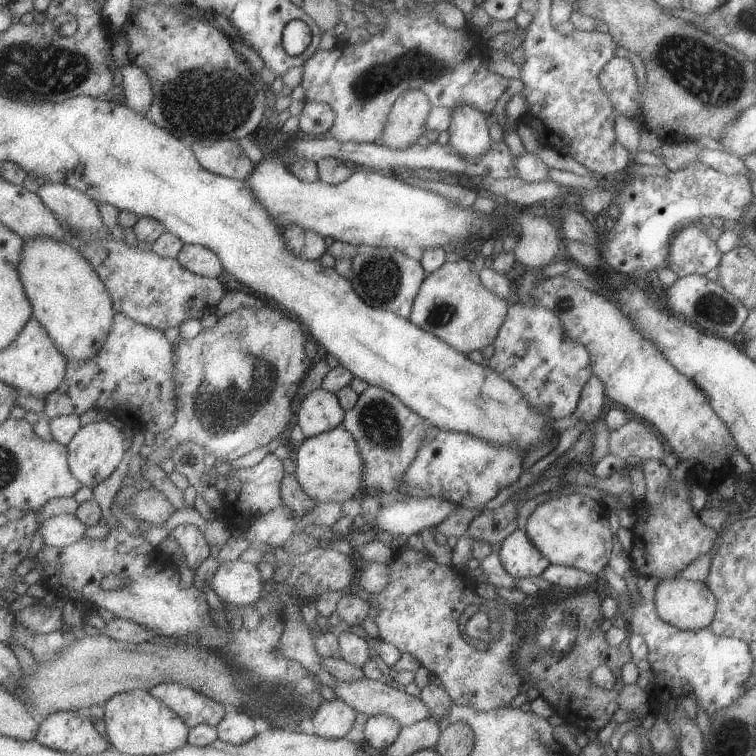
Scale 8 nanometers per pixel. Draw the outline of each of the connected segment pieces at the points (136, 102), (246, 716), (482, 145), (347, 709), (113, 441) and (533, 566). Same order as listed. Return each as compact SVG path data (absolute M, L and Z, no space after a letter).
M131 62L121 64L120 67L126 105L140 114L149 116L153 104L153 86L147 72Z
M228 708L226 718L217 728L219 739L237 746L257 736L255 717L245 710Z
M473 104L459 106L454 112L449 131L450 144L459 158L479 162L489 154L494 142L489 132L487 113L481 112Z
M338 698L333 702L323 702L319 712L312 720L314 735L331 739L346 739L355 726L357 710L351 708L345 700Z
M95 422L95 424L83 426L82 430L79 430L79 433L68 445L70 470L83 486L93 489L97 484L101 484L103 480L107 480L117 470L125 452L128 451L122 431L111 422Z
M516 529L501 542L500 564L513 578L540 576L547 568L549 560L527 538L524 529Z

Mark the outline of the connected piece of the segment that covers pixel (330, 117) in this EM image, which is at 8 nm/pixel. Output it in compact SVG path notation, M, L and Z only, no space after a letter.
M306 101L299 115L301 135L312 137L328 136L335 124L335 110L325 102Z

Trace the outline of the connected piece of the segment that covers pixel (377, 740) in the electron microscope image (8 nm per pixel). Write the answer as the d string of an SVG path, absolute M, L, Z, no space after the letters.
M377 714L368 718L364 729L365 742L378 751L389 749L402 732L401 722L389 714Z

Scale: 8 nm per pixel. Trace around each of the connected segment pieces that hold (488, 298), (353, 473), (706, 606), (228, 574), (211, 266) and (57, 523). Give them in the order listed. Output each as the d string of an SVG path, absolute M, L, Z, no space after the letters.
M463 258L456 263L447 262L433 274L428 274L415 300L410 320L468 356L475 350L494 345L507 313L505 301L483 285L475 264Z
M344 425L305 439L296 450L296 476L306 494L317 501L344 503L355 499L364 488L365 460L357 440Z
M683 578L659 581L653 596L657 616L677 630L695 632L710 627L716 612L715 596L704 582L684 580Z
M235 559L218 563L215 570L210 580L211 588L223 603L244 607L247 604L257 604L263 596L265 578L263 578L263 574L259 572L257 566Z
M187 243L178 260L186 270L209 278L217 278L226 270L222 259L213 250L202 245Z
M65 514L45 520L40 527L39 534L41 534L44 546L61 548L82 540L87 529L87 526L76 515Z

